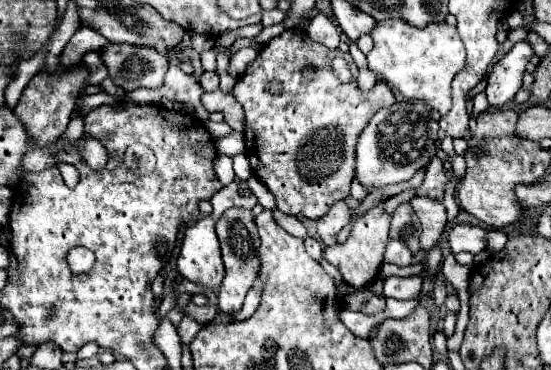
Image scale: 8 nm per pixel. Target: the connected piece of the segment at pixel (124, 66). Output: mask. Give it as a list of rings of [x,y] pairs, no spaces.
[[[110,43],[102,47],[102,59],[112,81],[124,87],[124,91],[132,91],[138,87],[162,87],[164,75],[170,67],[168,57],[154,51],[154,47]]]

